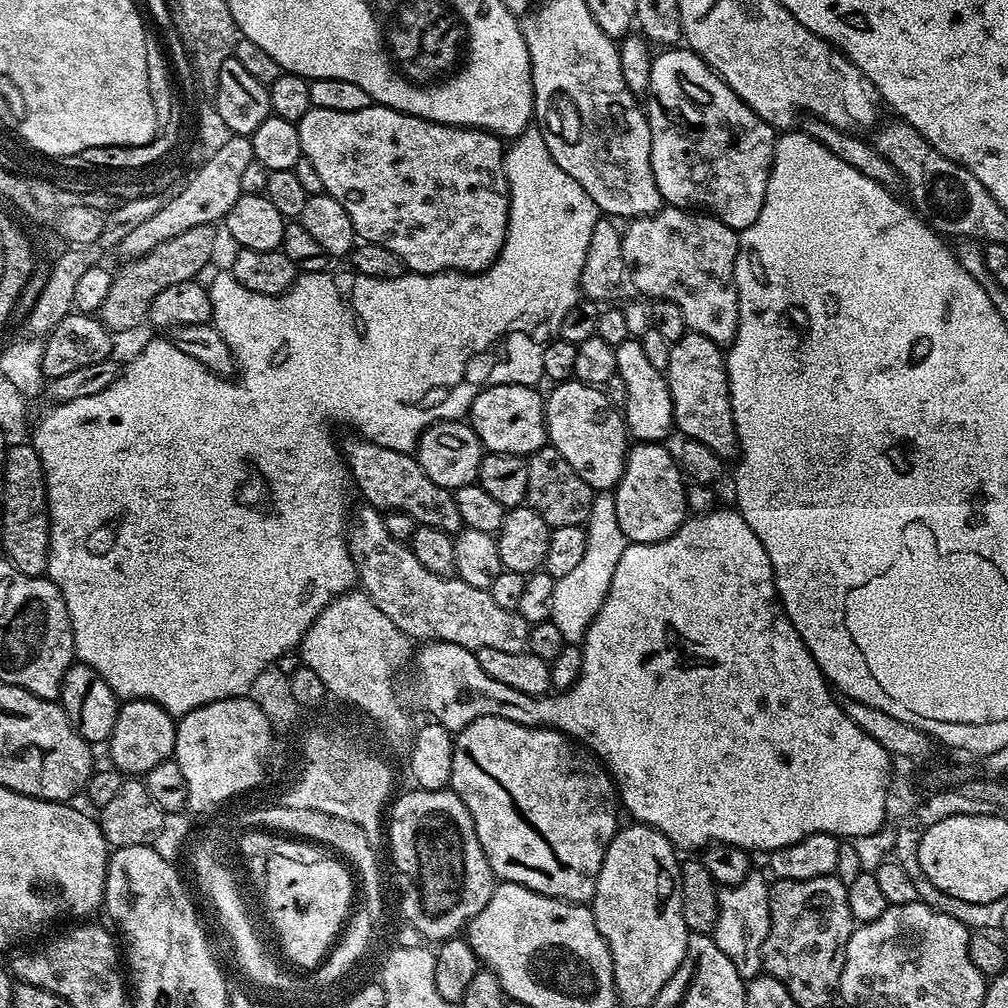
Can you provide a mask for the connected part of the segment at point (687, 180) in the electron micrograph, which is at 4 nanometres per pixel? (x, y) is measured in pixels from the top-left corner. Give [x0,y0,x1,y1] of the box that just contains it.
[646,92,777,230]

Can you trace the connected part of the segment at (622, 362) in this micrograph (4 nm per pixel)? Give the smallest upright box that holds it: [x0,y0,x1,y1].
[615,338,673,442]

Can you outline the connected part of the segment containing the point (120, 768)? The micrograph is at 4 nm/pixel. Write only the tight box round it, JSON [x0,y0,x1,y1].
[106,700,177,778]

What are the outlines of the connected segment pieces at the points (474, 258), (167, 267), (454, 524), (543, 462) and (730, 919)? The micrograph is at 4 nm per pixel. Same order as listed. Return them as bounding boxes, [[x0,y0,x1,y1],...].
[[299,103,508,274],[98,225,216,332],[342,434,462,534],[527,446,594,529],[714,874,770,982]]

